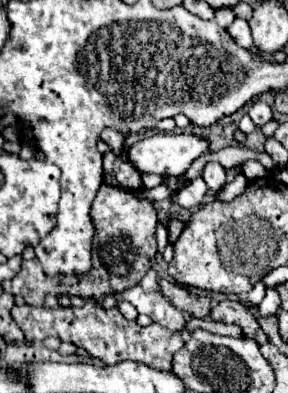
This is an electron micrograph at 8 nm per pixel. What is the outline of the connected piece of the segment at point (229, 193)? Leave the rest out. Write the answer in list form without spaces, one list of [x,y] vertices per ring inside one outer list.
[[[238,174],[236,176],[236,180],[232,182],[232,184],[228,184],[224,190],[220,190],[220,194],[218,194],[218,202],[228,202],[228,200],[232,200],[232,198],[236,198],[242,190],[244,190],[244,186],[246,186],[246,178],[244,178],[244,174]]]

